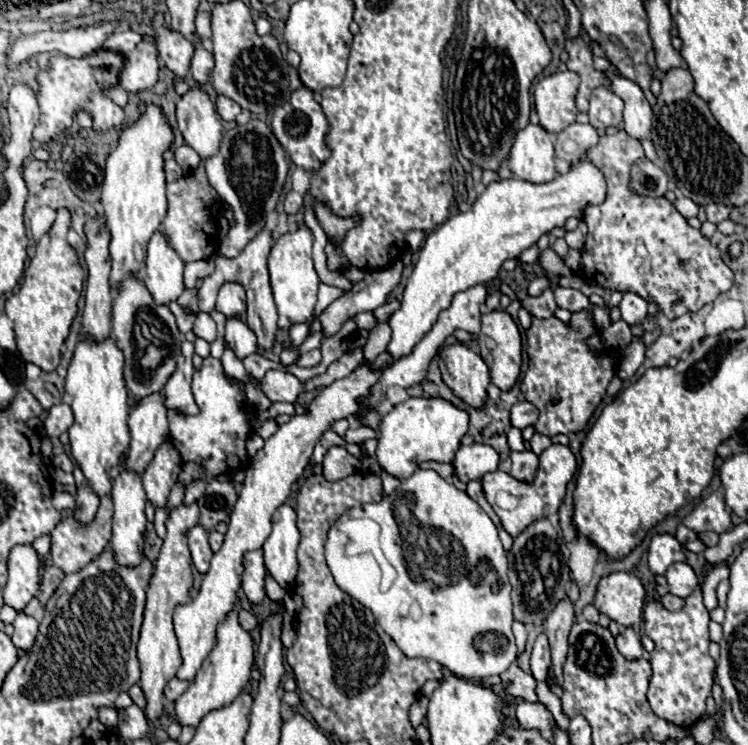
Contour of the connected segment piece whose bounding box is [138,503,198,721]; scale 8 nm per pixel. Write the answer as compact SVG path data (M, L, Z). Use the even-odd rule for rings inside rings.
M180 505L170 513L170 519L166 523L168 533L164 537L164 545L160 549L160 555L156 559L154 575L146 591L146 609L144 609L144 623L140 631L140 641L138 641L138 661L140 661L140 687L146 695L146 717L150 721L156 721L164 713L162 697L164 697L164 685L176 675L180 669L180 647L172 629L172 613L176 605L184 605L190 601L190 587L192 587L192 559L190 559L190 549L188 549L188 529L192 529L198 523L198 505Z

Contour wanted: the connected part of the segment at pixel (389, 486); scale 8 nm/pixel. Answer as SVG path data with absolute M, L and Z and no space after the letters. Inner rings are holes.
M385 471L381 473L381 480L383 485L383 492L385 495L392 494L400 486L401 483L400 479L390 475Z

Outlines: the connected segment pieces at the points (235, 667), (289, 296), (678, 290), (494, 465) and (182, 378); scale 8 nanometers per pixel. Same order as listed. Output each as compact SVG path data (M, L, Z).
M238 607L232 609L224 621L216 629L216 645L204 659L200 671L196 673L194 681L190 681L188 691L176 701L176 719L182 725L198 725L200 719L218 707L224 707L234 701L234 697L244 689L250 679L250 671L254 665L254 643L248 631L244 631L238 623Z
M302 225L296 231L284 233L270 251L268 257L268 271L270 271L270 283L274 291L274 299L278 305L278 327L290 329L294 323L312 319L314 305L316 305L316 293L318 293L318 273L312 263L312 243L314 235L312 231Z
M624 129L610 131L584 157L604 173L608 183L606 201L584 211L588 237L582 247L580 271L586 279L598 283L604 291L640 293L646 301L654 301L668 319L700 311L732 287L732 269L724 263L720 249L700 229L690 227L668 199L640 197L622 181L622 167L630 167L644 157L640 141L628 137Z
M462 445L454 457L454 469L460 481L468 483L472 479L482 479L486 473L498 469L500 455L490 445Z
M182 343L182 351L176 361L176 371L172 373L172 377L164 387L166 407L182 411L186 415L196 415L200 411L190 393L190 381L194 373L192 355L194 355L194 343Z

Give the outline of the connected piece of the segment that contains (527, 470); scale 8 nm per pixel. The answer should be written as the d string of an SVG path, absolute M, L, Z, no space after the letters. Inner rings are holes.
M524 451L524 453L512 453L512 471L510 475L516 477L518 481L534 481L536 477L536 469L538 469L538 457L532 451Z

